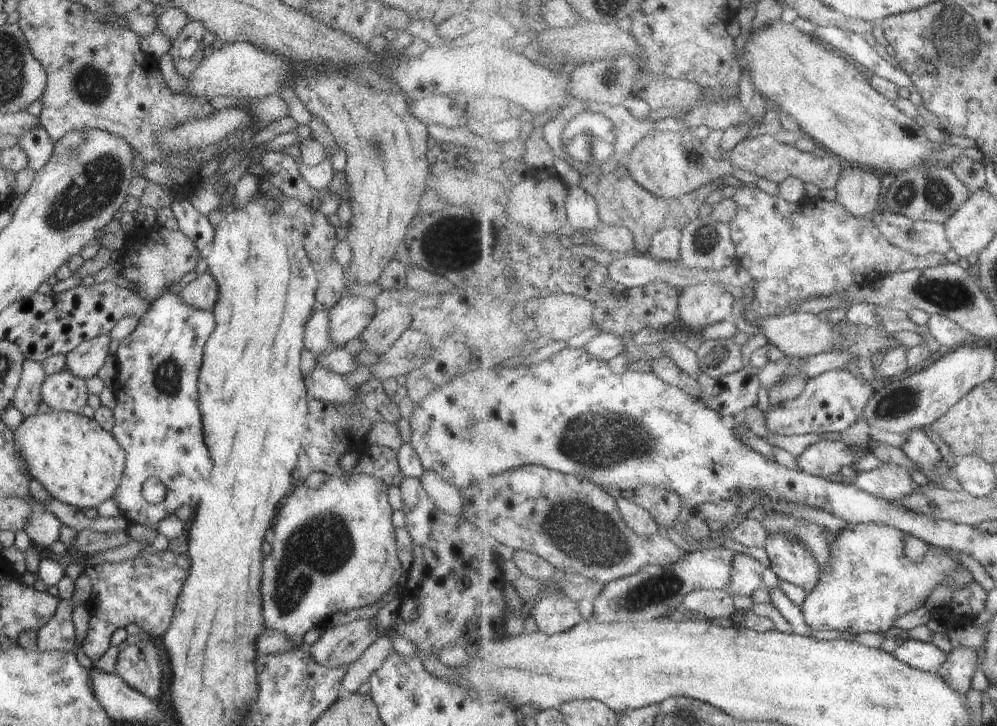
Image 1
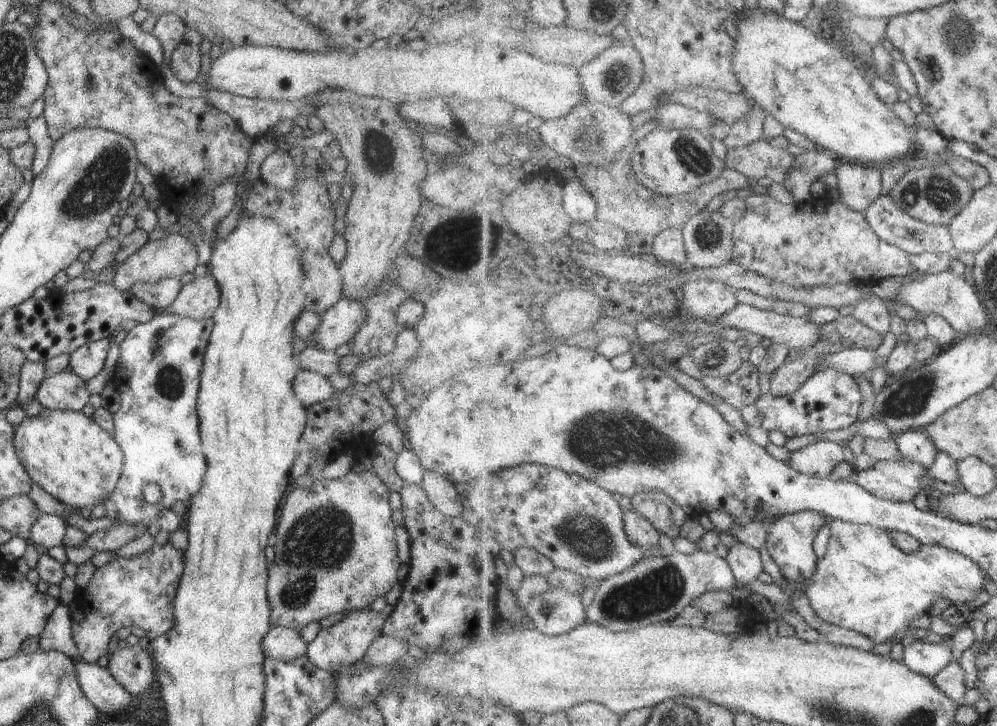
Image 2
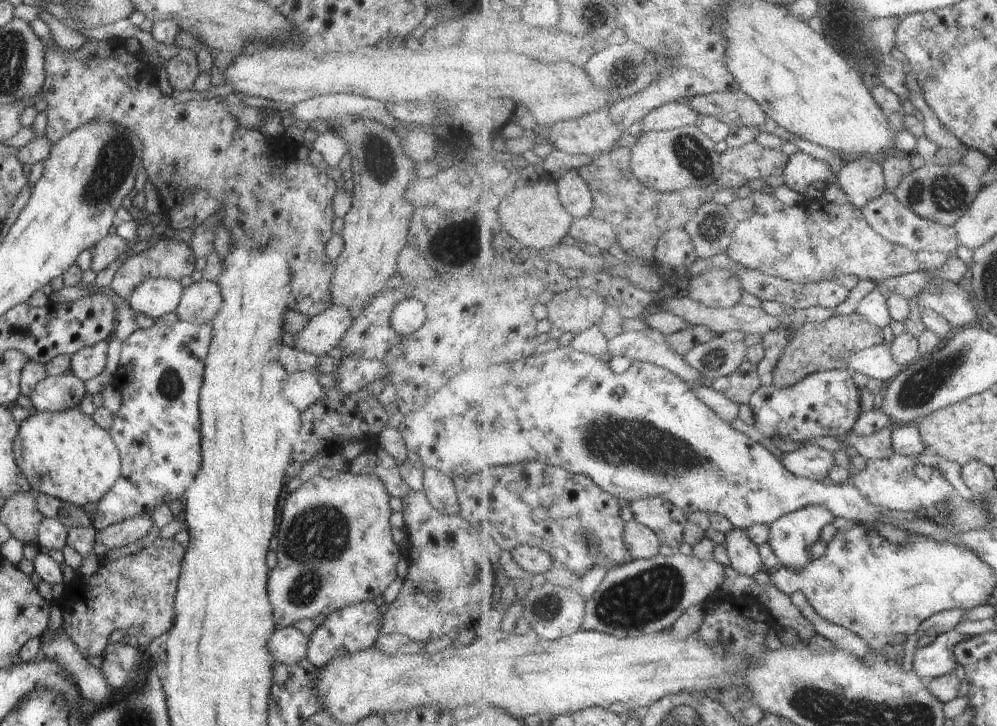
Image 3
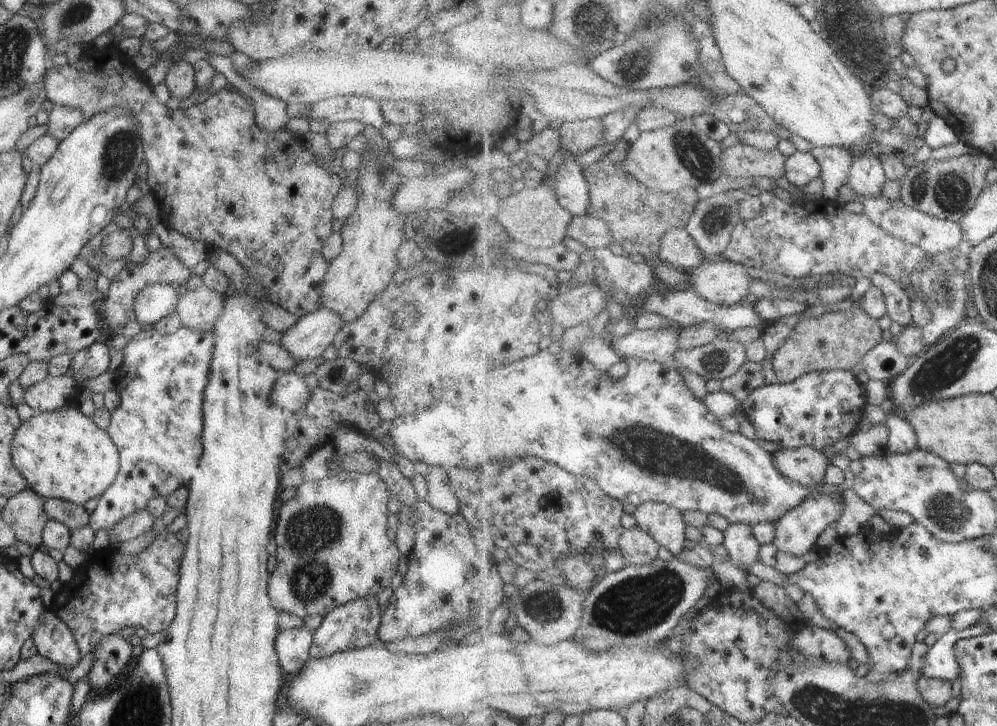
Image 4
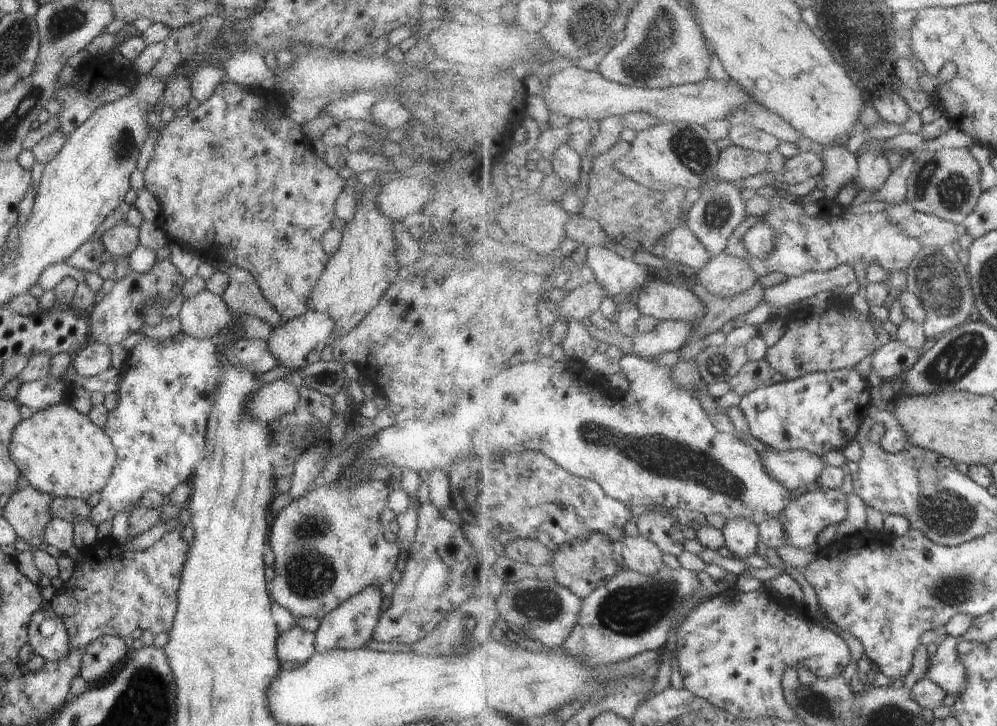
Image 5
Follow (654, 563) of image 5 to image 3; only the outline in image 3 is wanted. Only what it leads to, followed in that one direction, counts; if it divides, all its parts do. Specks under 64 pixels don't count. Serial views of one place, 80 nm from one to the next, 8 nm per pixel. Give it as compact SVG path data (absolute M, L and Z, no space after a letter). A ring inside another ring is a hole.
M635 518L626 523L624 538L635 561L659 555L662 541L659 540L658 534Z

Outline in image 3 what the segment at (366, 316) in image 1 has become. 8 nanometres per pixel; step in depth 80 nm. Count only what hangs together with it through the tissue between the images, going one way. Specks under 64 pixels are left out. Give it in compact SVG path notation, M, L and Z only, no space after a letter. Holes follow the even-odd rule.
M331 305L309 317L305 326L292 336L293 348L320 357L337 346L341 335L349 328L354 318L354 312Z

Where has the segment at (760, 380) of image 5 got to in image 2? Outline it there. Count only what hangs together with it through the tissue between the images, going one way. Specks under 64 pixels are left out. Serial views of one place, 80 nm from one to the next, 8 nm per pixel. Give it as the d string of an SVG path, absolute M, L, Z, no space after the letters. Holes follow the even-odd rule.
M750 361L744 362L743 366L734 374L725 377L703 376L703 386L719 396L723 402L737 411L745 406L757 404L761 395L759 388L759 370Z

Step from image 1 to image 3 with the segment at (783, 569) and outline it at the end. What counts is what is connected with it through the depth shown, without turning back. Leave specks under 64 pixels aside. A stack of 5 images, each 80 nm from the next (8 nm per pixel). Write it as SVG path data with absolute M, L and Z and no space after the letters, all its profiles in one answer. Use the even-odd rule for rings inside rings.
M811 505L782 516L770 525L769 546L785 568L799 570L811 562L811 548L821 538L821 532L827 524L835 520L835 515L823 505Z

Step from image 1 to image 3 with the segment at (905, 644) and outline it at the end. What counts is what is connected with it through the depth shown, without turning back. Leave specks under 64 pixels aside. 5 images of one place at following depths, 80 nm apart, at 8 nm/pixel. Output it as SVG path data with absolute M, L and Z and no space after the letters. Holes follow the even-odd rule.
M951 629L938 635L926 647L918 648L913 654L913 663L919 676L923 678L939 678L943 675L952 675L960 669L955 656L955 648L960 642L973 636Z

